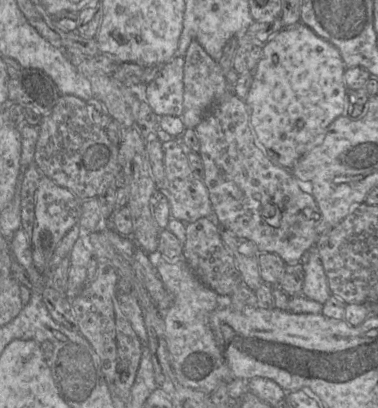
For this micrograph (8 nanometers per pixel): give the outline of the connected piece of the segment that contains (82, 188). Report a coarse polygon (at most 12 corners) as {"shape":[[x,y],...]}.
{"shape":[[60,96],[34,161],[81,201],[121,180],[87,103]]}

